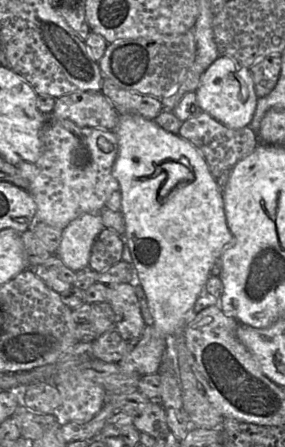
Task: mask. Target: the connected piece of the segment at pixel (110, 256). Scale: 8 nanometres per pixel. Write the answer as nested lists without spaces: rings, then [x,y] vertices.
[[[104,228],[94,241],[88,267],[97,273],[108,270],[121,260],[122,247],[120,236]]]

